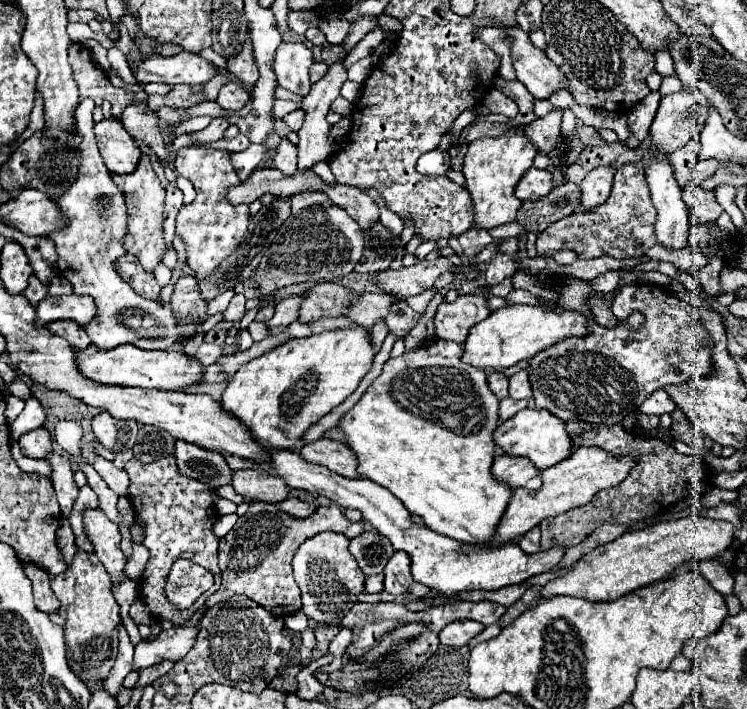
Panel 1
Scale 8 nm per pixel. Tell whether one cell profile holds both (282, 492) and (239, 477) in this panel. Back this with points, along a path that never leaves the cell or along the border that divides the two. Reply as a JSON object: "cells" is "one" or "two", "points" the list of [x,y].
{"cells":"one","points":[[259,489]]}

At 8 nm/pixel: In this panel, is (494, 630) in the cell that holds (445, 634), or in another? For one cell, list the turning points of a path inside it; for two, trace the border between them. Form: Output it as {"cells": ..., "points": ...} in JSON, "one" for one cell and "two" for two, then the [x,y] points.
{"cells":"two","points":[[468,645],[470,640],[472,640],[475,636],[484,631],[485,627]]}

